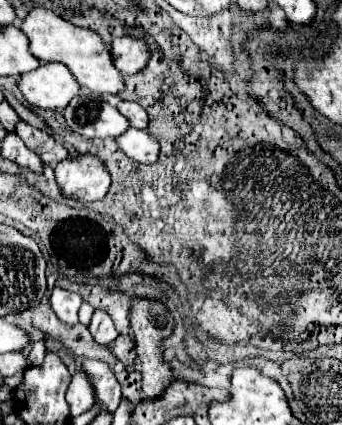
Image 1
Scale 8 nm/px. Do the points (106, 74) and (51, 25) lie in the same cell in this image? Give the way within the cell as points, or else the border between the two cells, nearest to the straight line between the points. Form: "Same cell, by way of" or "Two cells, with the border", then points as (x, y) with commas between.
Same cell, by way of (75, 56)

